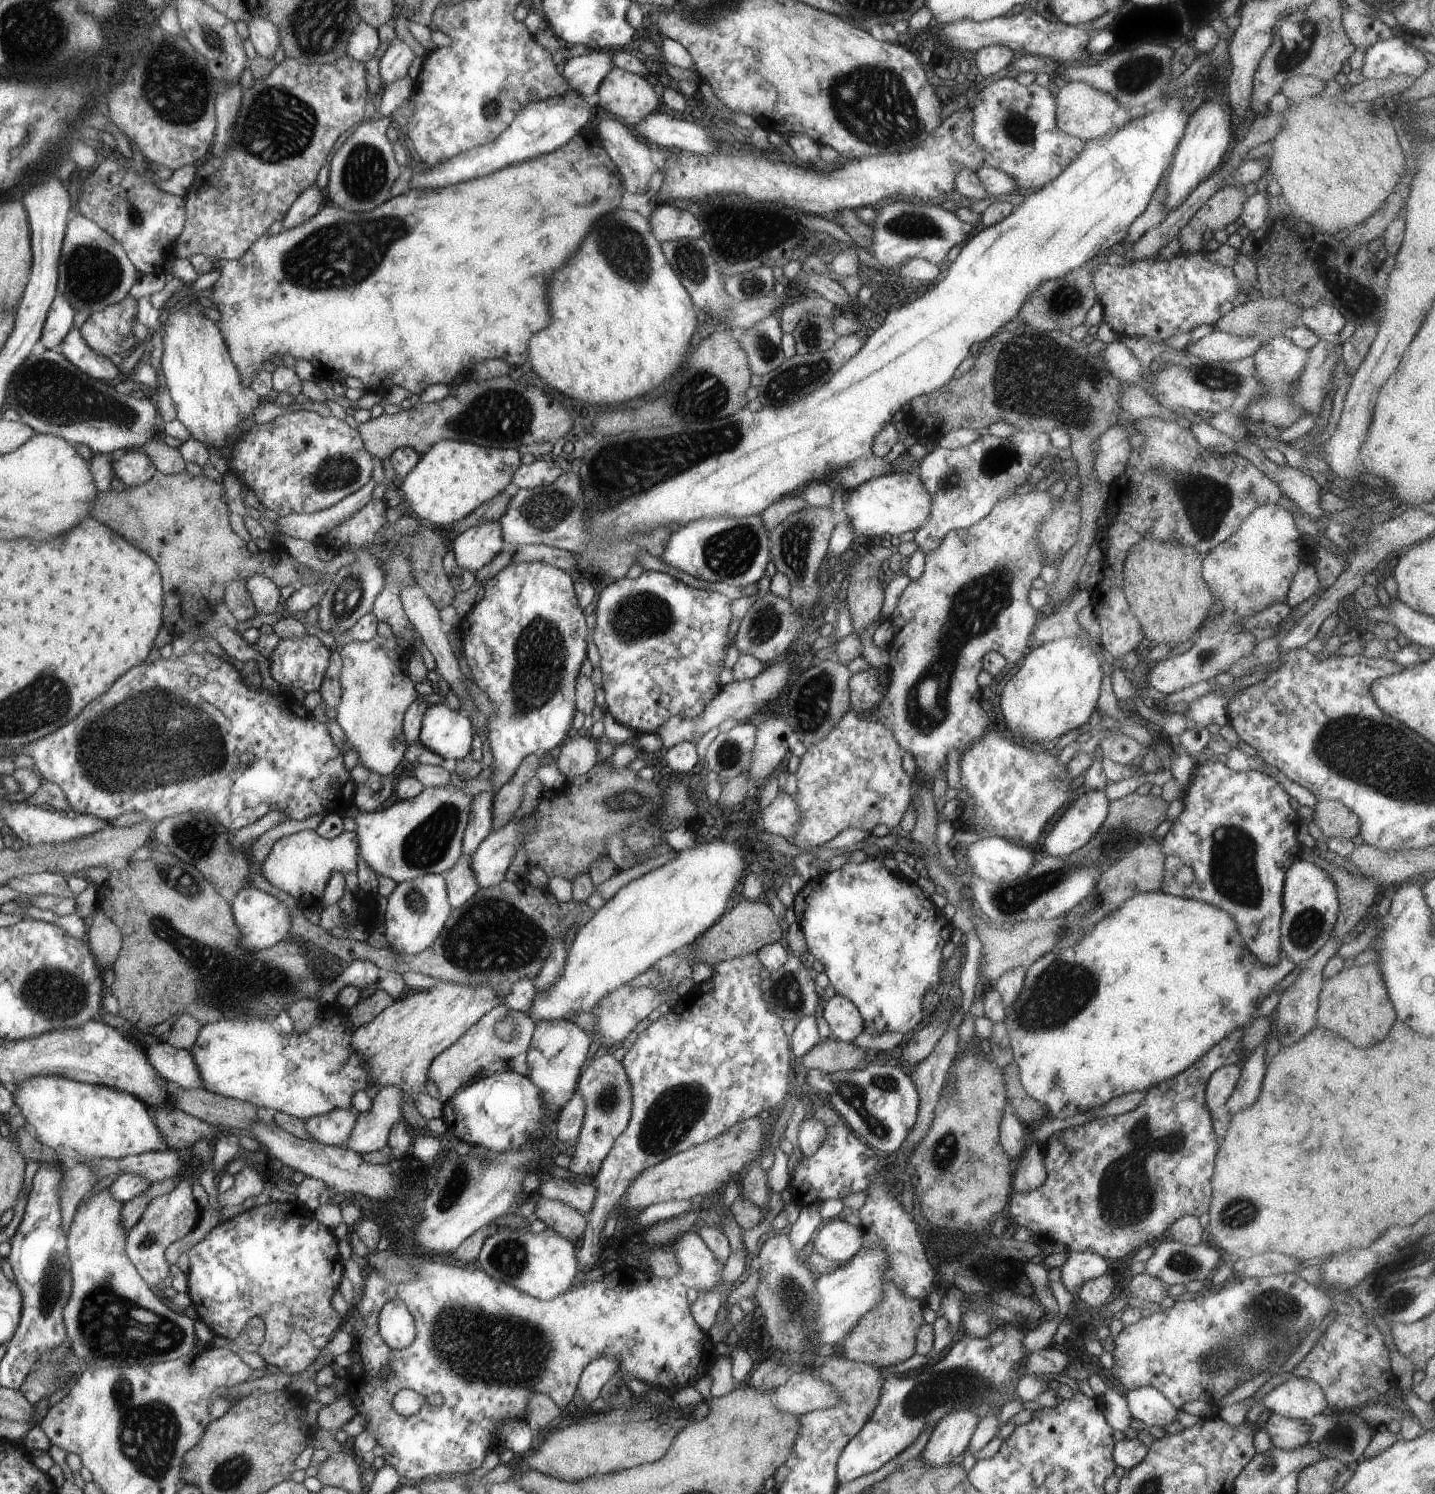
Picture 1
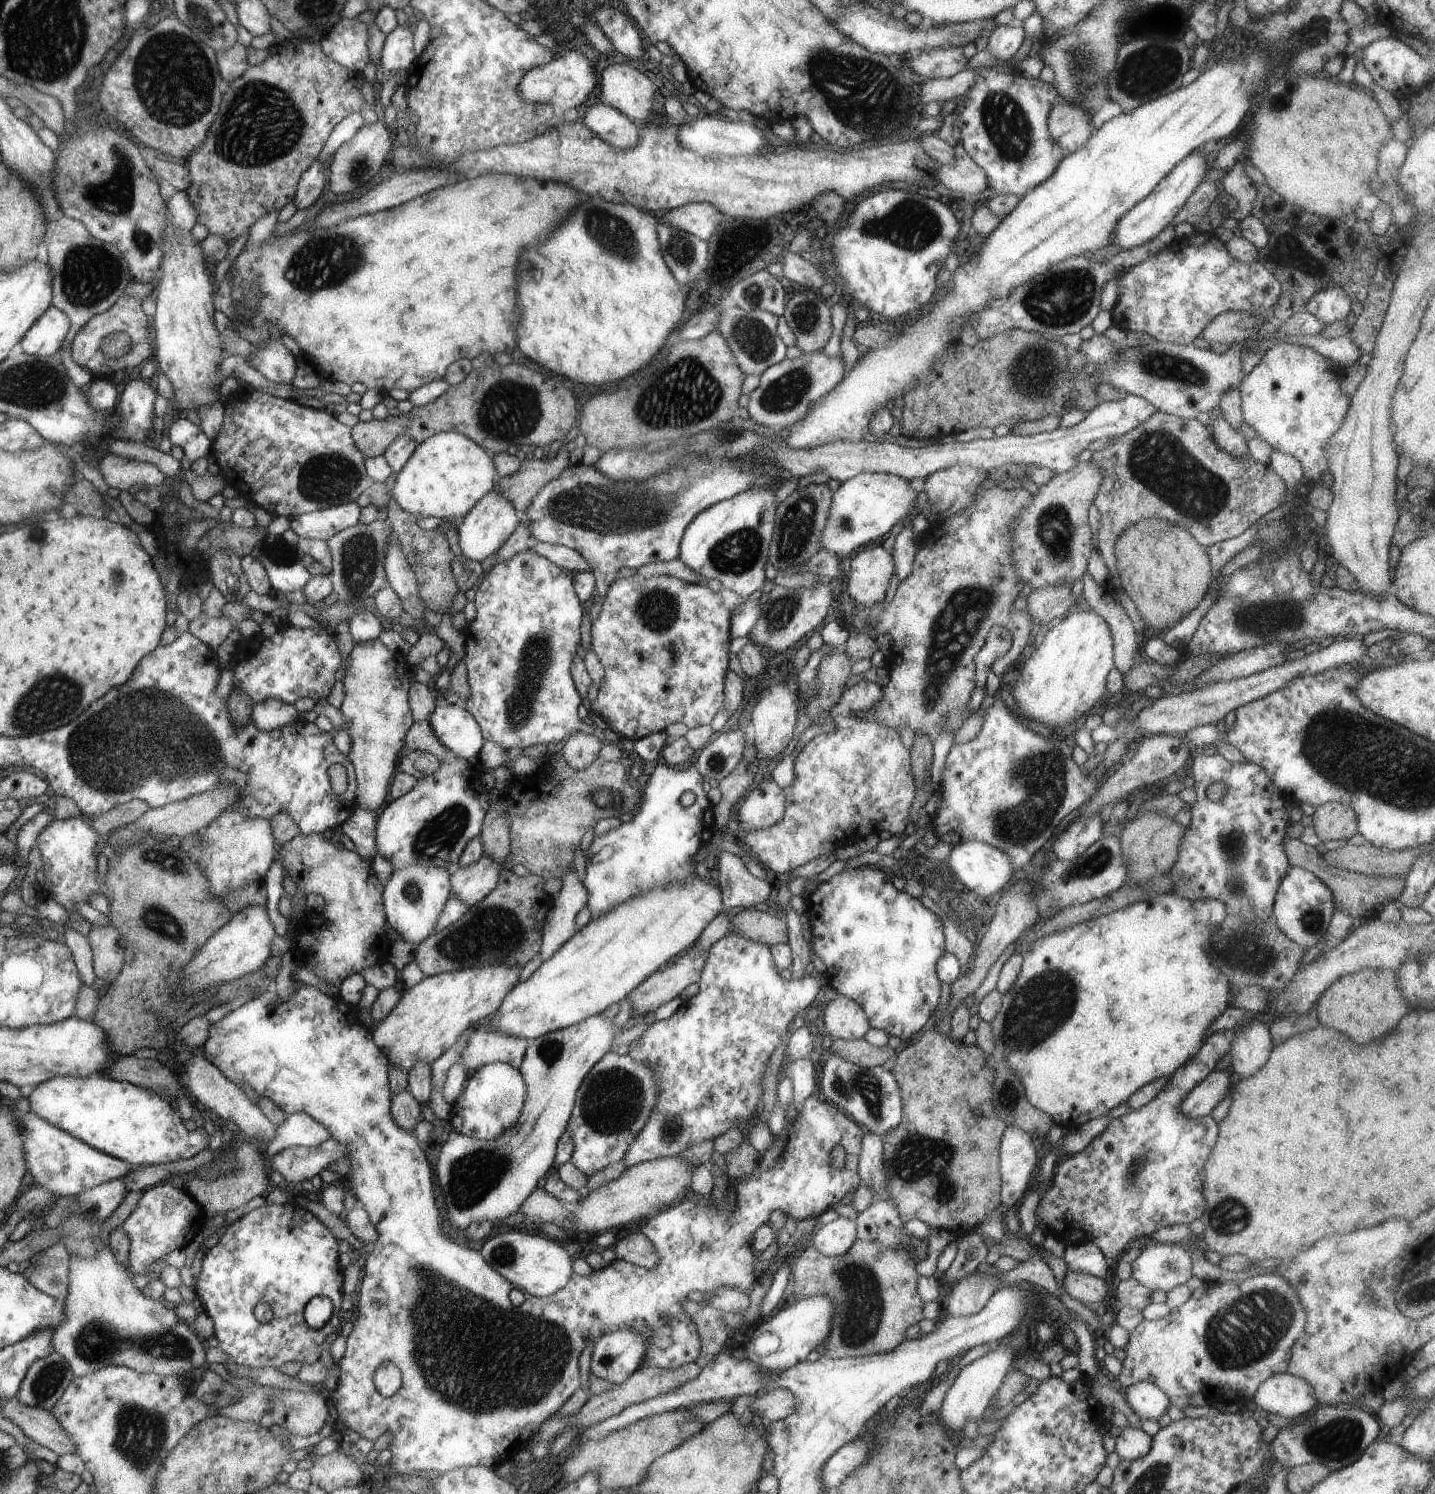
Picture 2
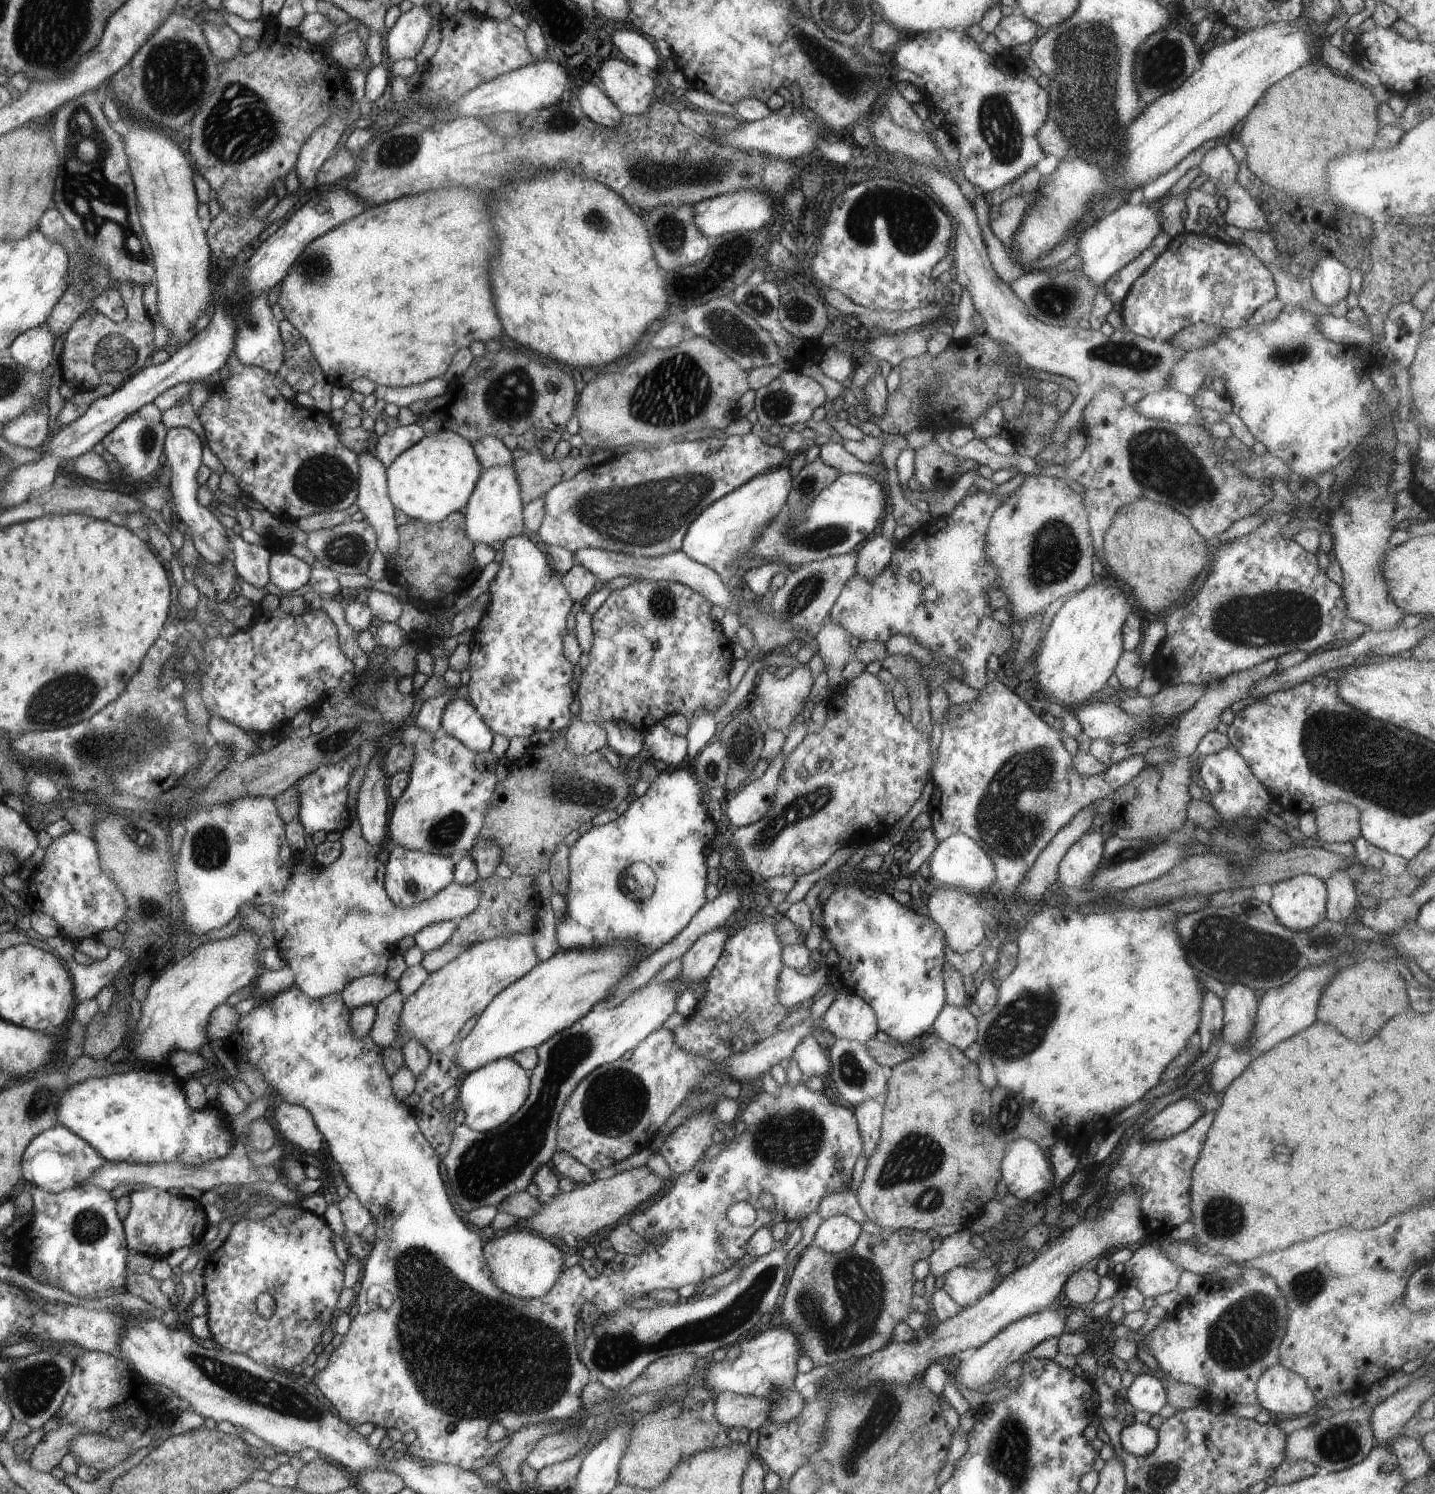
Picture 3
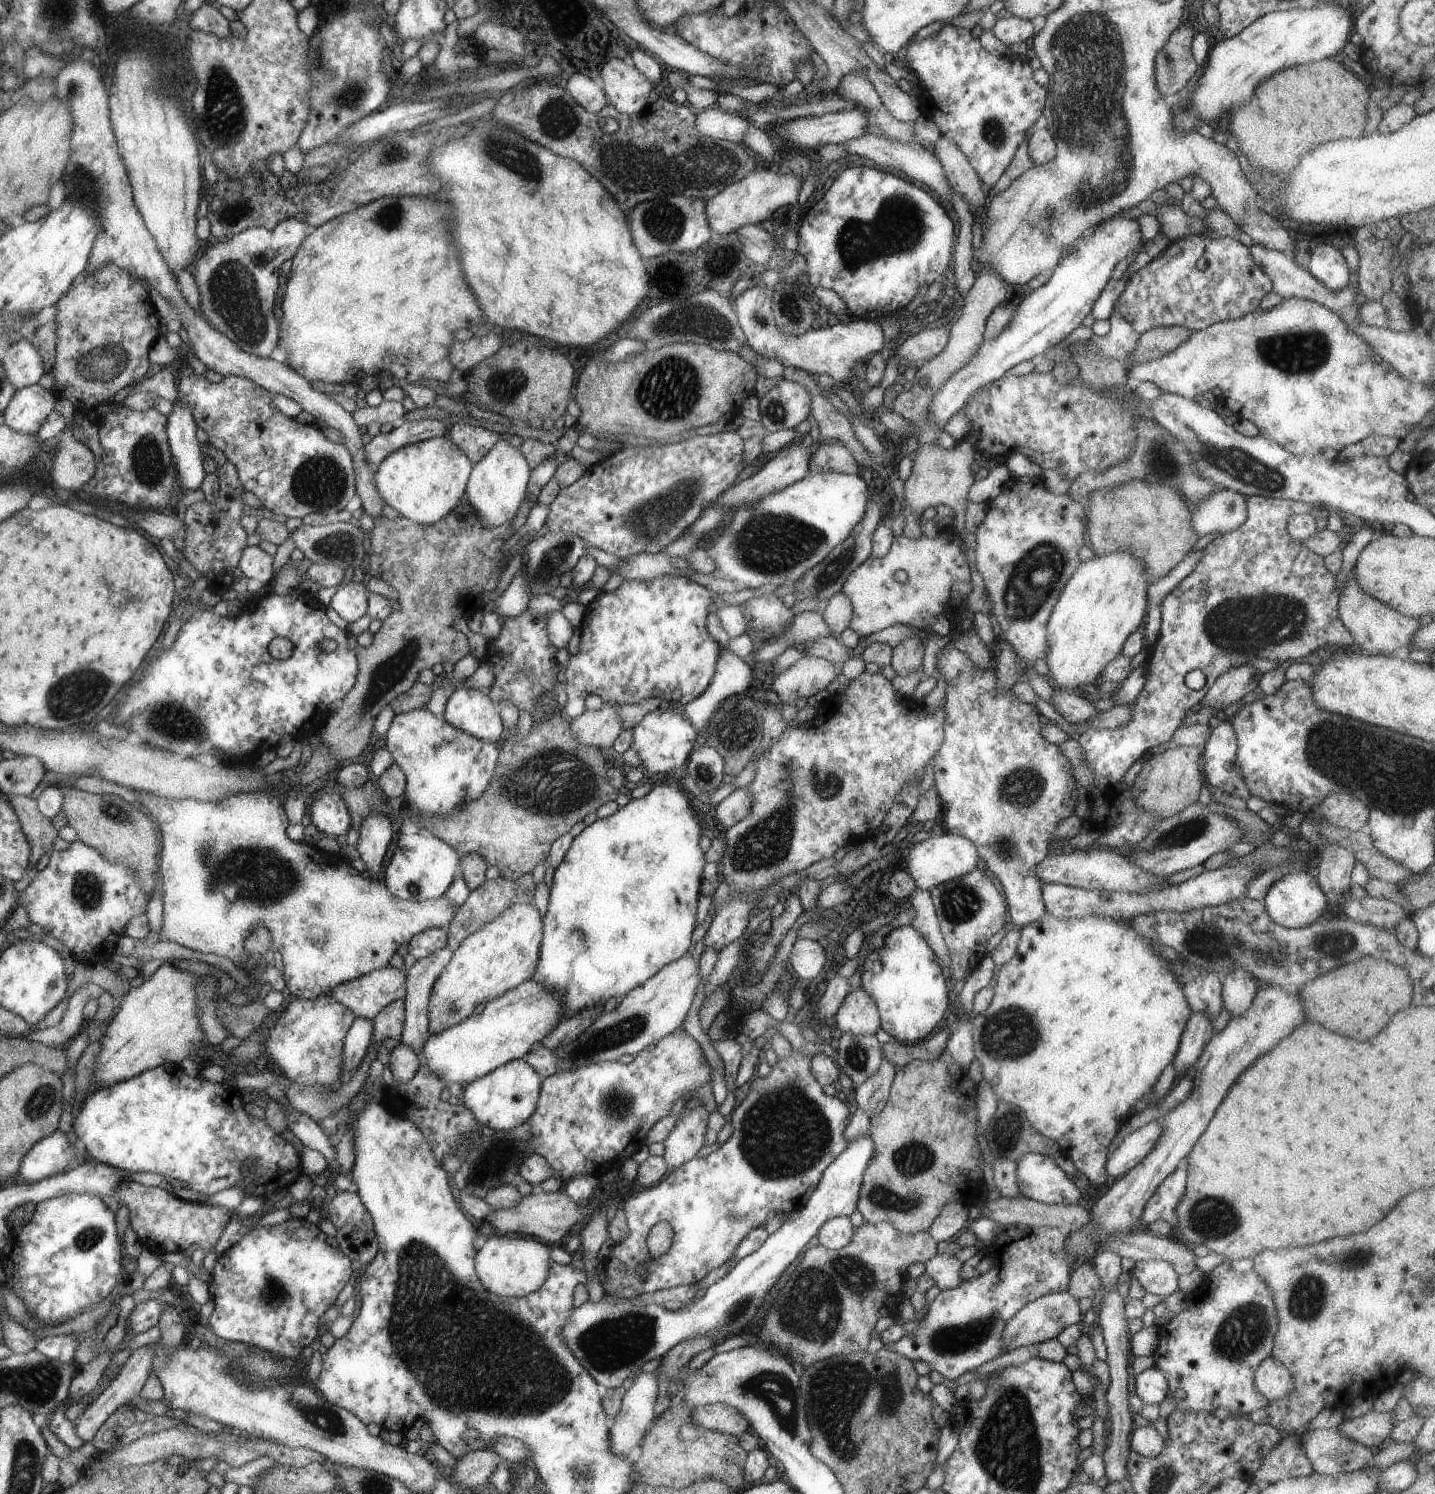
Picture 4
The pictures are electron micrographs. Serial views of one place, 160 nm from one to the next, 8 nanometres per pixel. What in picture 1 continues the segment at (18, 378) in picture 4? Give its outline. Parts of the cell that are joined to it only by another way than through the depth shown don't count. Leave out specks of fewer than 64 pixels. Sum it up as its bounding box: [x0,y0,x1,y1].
[41,293,77,349]

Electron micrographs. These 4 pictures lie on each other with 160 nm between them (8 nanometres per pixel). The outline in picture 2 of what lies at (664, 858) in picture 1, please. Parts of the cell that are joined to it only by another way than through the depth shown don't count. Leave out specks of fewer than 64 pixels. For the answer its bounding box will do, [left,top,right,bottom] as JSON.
[539,869,589,962]

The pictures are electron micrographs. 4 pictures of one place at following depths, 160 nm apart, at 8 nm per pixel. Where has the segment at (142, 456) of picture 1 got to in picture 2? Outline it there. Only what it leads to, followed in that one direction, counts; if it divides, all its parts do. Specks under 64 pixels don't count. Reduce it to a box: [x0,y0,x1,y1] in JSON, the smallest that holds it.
[99,453,168,492]

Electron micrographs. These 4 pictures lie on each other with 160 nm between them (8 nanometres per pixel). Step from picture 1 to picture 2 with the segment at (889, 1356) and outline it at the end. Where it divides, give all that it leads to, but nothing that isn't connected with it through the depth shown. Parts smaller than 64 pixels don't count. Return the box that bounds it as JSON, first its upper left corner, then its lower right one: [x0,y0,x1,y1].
[790,1239,925,1359]

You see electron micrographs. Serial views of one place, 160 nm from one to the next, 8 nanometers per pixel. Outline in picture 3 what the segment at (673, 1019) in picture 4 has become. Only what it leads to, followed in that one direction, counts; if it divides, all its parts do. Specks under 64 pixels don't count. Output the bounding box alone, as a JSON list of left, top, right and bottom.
[442,981,683,1212]

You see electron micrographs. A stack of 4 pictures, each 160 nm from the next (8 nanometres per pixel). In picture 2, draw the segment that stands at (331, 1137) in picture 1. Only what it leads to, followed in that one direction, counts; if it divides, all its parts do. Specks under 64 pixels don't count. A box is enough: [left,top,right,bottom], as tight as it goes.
[265,1112,331,1158]

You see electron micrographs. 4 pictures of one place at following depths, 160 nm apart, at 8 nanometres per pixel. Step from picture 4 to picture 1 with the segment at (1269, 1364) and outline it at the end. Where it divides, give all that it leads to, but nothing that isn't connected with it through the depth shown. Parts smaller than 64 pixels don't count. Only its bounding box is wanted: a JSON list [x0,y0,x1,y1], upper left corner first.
[1260,1377,1329,1420]

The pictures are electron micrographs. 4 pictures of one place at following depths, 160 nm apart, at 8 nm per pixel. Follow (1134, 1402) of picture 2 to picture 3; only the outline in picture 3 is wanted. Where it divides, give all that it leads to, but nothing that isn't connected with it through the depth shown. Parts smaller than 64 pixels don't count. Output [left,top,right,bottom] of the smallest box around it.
[1122,1374,1168,1415]

